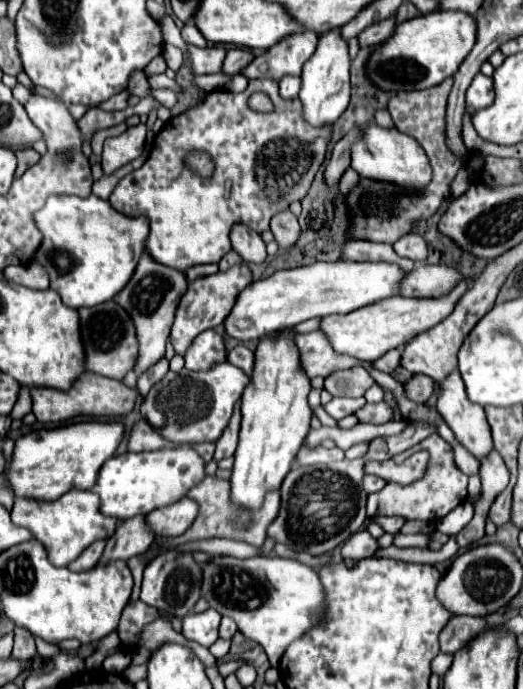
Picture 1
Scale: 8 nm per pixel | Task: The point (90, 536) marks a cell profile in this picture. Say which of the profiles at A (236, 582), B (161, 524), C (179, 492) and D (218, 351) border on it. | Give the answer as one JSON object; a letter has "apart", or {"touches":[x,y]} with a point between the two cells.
{"A":"apart","B":"apart","C":{"touches":[100,509]},"D":"apart"}

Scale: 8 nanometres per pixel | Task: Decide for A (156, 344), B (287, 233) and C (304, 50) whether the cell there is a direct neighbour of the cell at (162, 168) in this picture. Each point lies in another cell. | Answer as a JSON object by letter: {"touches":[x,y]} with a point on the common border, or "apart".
{"A":{"touches":[161,262]},"B":{"touches":[276,215]},"C":{"touches":[265,77]}}

